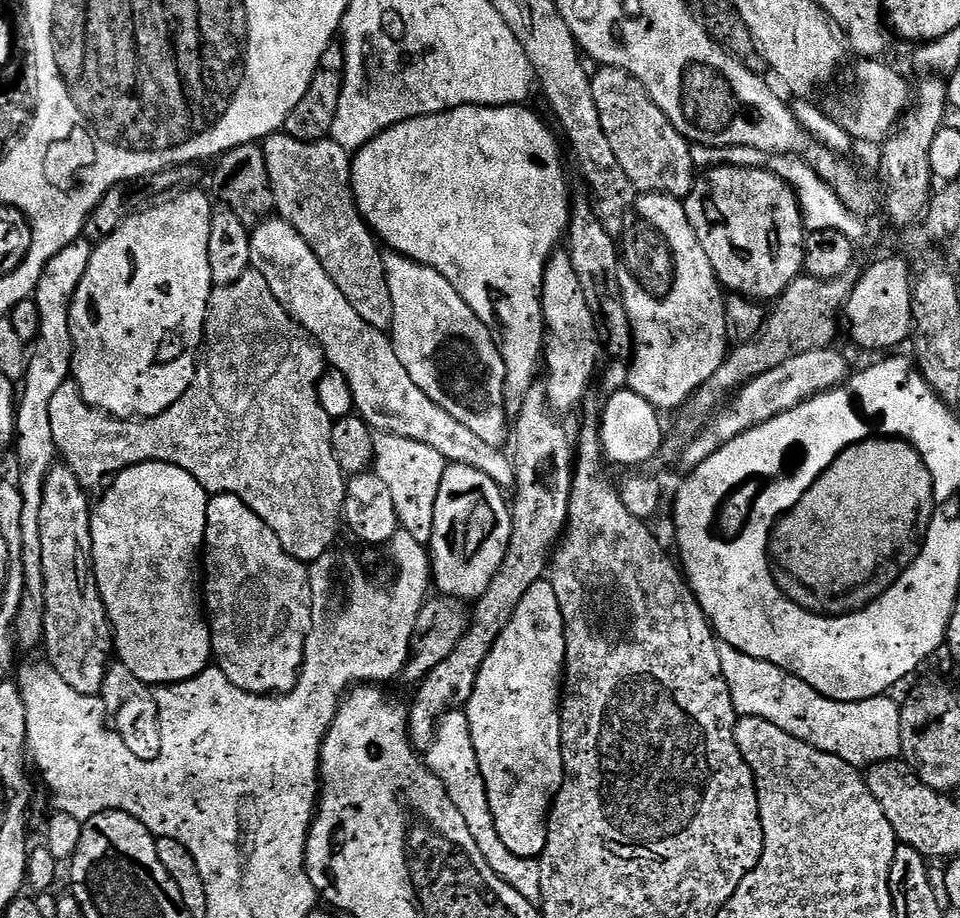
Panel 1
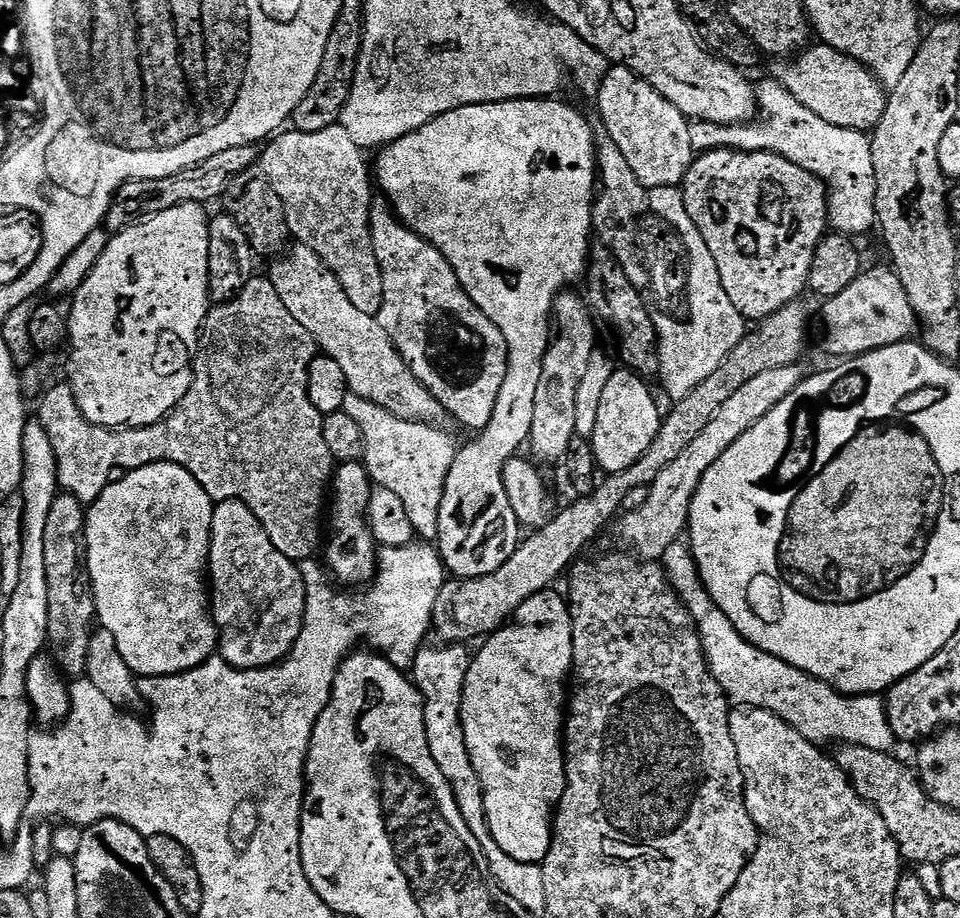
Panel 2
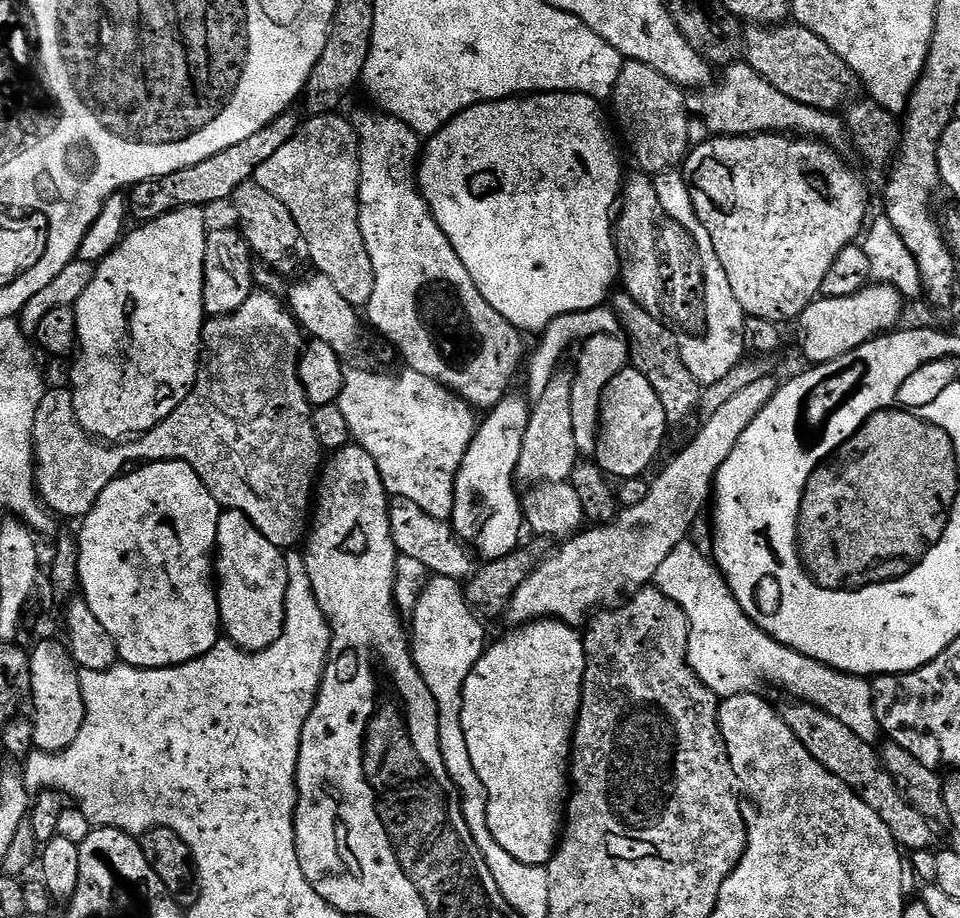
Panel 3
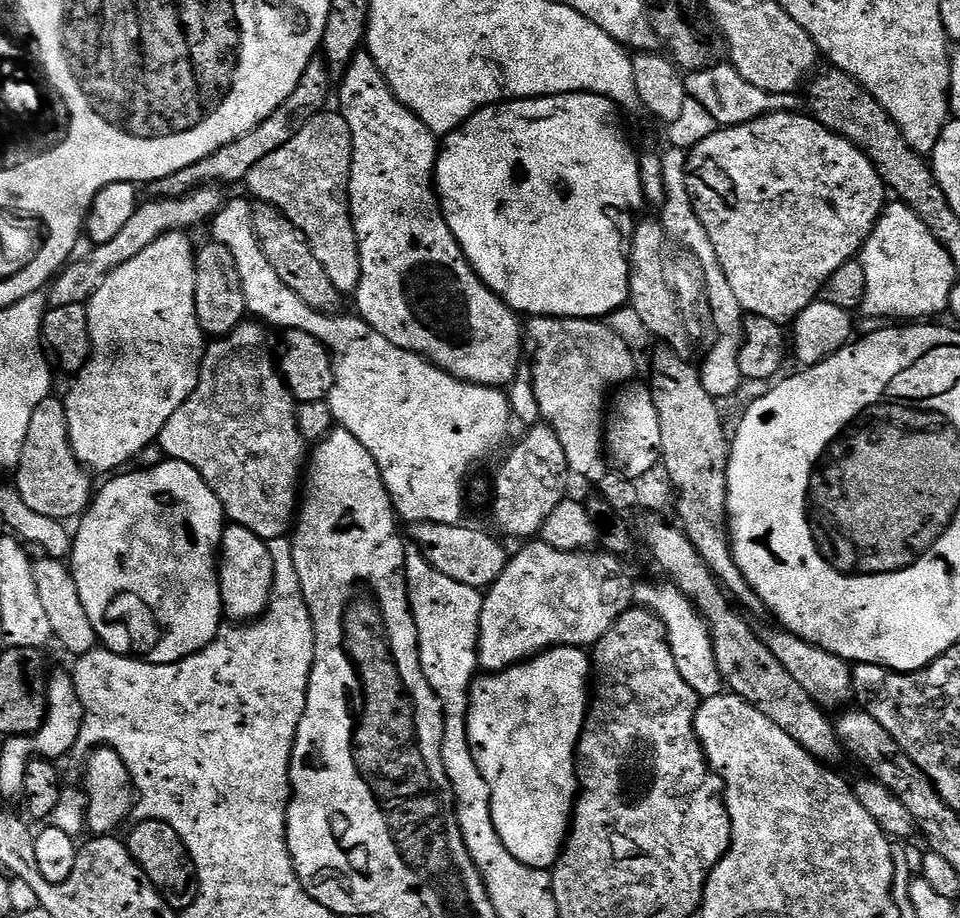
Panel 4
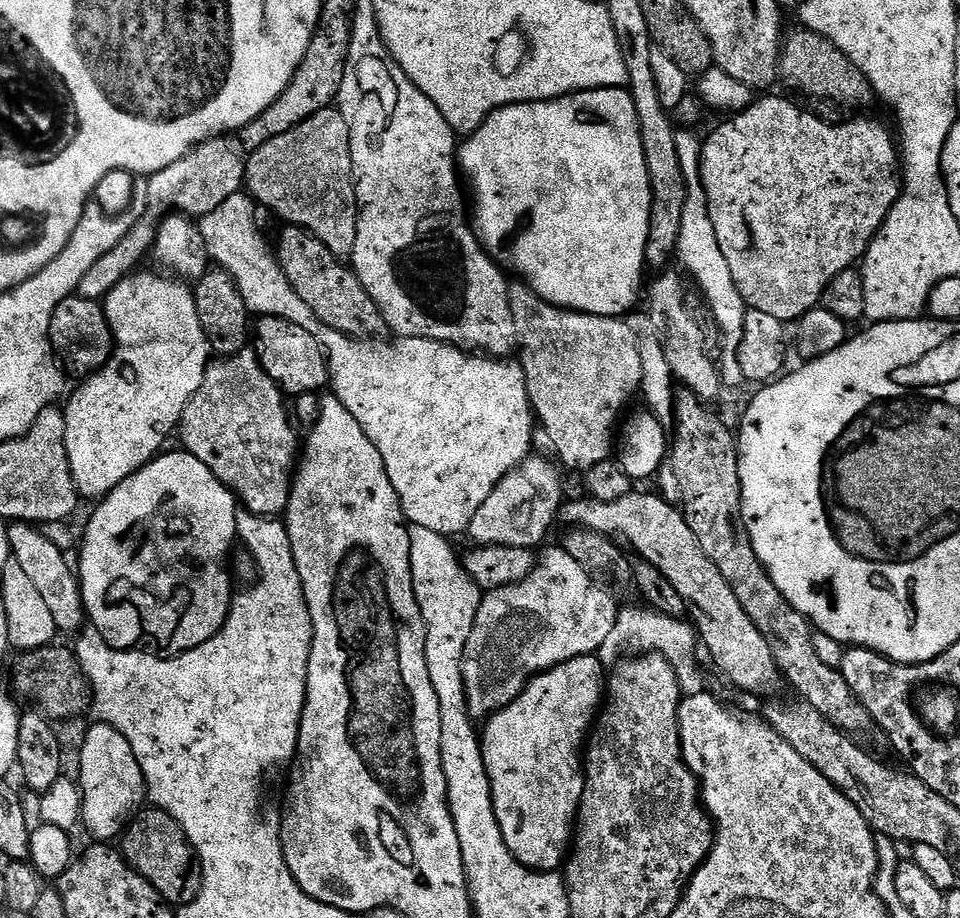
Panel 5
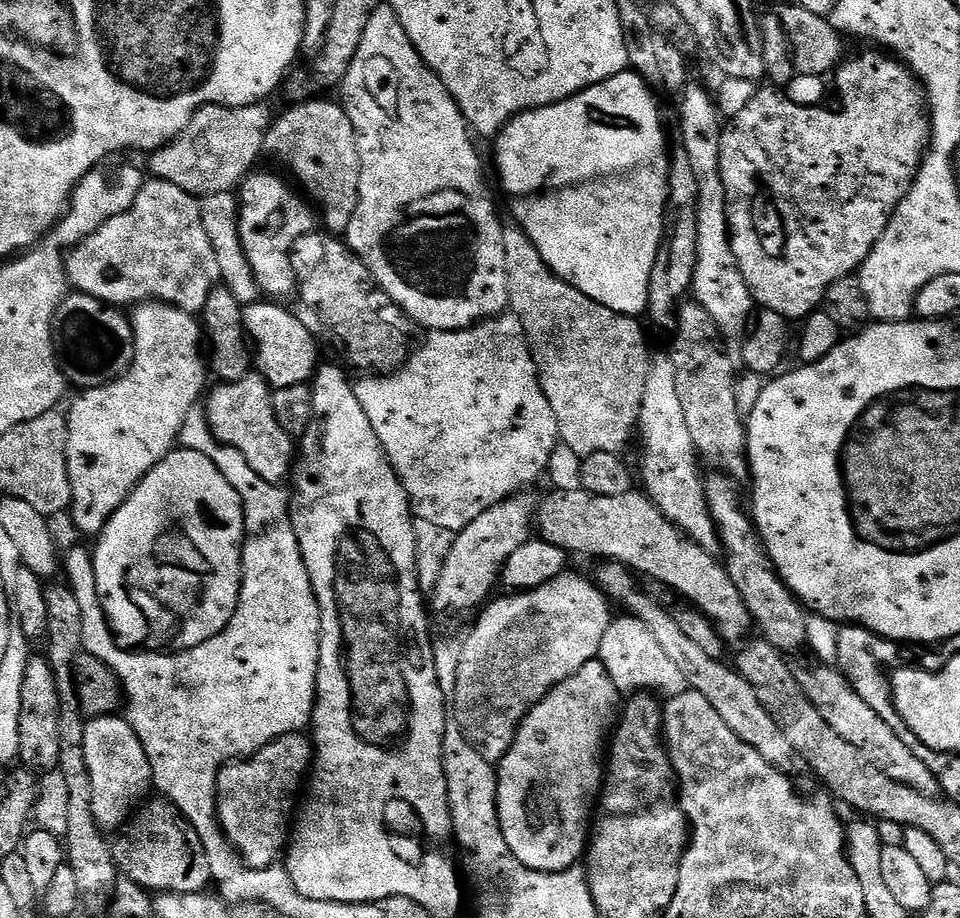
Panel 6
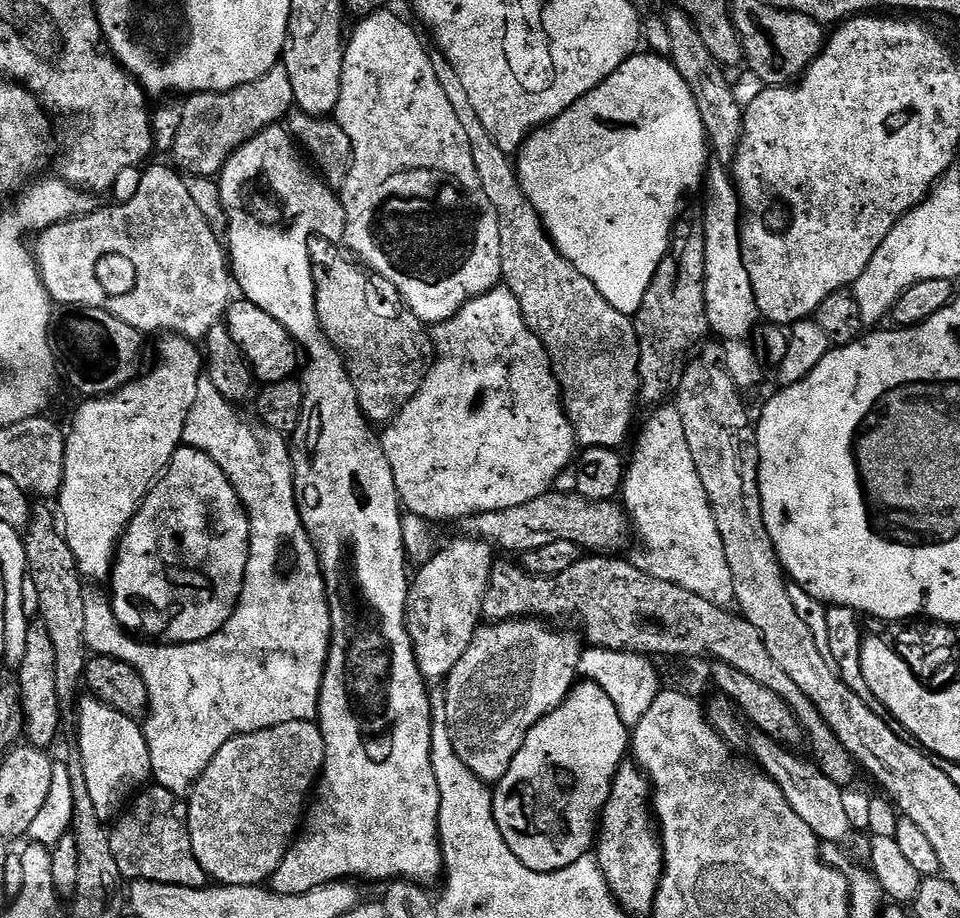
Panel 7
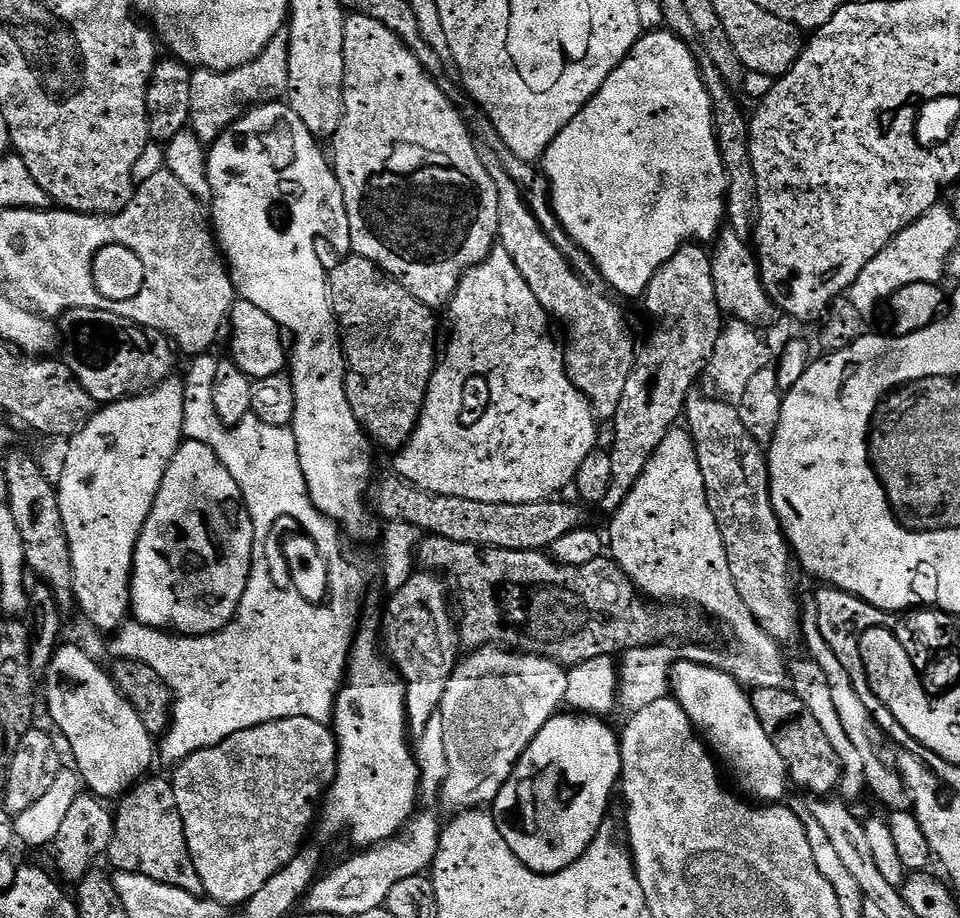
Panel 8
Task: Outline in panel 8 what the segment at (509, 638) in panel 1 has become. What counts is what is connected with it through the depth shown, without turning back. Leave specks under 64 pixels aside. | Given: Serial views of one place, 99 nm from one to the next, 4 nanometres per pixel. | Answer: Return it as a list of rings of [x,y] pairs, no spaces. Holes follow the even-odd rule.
[[[557,714],[538,730],[534,742],[522,754],[516,768],[510,774],[506,786],[497,794],[490,805],[490,811],[496,818],[506,846],[531,872],[551,874],[566,870],[594,842],[600,828],[606,823],[604,816],[608,812],[608,803],[612,800],[612,791],[617,791],[622,780],[624,767],[620,757],[620,738],[617,729],[607,724],[608,720],[599,715]]]

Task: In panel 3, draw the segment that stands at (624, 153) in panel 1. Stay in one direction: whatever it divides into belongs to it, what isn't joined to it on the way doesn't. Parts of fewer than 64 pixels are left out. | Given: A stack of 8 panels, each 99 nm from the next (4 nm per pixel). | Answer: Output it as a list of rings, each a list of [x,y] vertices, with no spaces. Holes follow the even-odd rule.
[[[637,60],[624,61],[610,104],[616,107],[616,120],[624,131],[624,140],[639,171],[649,174],[666,172],[675,169],[687,157],[690,151],[687,134],[690,113],[685,97],[685,89],[670,82],[670,78],[654,70],[654,66],[646,66],[646,62]]]

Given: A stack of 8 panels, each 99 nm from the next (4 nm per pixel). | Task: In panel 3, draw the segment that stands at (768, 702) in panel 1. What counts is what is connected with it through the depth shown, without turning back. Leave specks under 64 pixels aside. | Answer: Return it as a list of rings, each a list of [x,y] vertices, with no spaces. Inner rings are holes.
[[[685,542],[674,546],[669,556],[658,566],[658,574],[654,581],[655,587],[660,589],[666,598],[670,598],[686,614],[688,619],[688,664],[694,670],[694,674],[705,686],[718,698],[737,696],[743,692],[756,692],[759,684],[773,684],[784,692],[792,695],[793,701],[801,704],[809,704],[826,714],[830,718],[838,718],[842,726],[854,730],[858,738],[869,742],[881,739],[880,723],[874,714],[874,702],[872,701],[872,686],[865,677],[849,676],[847,672],[839,672],[814,658],[806,658],[806,654],[798,654],[790,646],[782,646],[766,630],[759,628],[748,615],[738,606],[734,594],[730,590],[724,576],[720,573],[715,563],[693,542]]]

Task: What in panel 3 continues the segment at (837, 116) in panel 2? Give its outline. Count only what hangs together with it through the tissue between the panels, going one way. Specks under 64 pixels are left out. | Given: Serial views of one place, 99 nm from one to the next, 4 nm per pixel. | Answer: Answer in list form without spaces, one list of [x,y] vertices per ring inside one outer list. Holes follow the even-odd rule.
[[[795,22],[749,27],[744,33],[744,56],[746,63],[782,94],[795,102],[829,113],[843,109],[849,103],[848,95],[858,88],[857,78],[850,66],[846,66],[846,62],[842,62],[842,58],[838,58],[838,54],[834,54],[822,38],[818,38],[818,34]]]

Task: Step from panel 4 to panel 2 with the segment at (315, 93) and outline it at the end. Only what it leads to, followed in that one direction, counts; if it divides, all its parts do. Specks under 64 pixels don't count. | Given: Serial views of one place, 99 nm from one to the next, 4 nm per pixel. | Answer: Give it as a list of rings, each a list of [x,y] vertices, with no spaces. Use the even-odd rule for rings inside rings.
[[[257,145],[234,146],[234,150],[222,150],[222,154],[214,154],[214,158],[206,158],[206,162],[198,162],[194,166],[184,168],[178,174],[170,174],[166,178],[142,178],[128,180],[112,196],[108,213],[104,216],[103,227],[115,234],[132,224],[139,224],[153,214],[162,214],[162,210],[170,210],[183,204],[211,205],[211,200],[219,201],[228,183],[238,174],[253,167],[258,160]]]

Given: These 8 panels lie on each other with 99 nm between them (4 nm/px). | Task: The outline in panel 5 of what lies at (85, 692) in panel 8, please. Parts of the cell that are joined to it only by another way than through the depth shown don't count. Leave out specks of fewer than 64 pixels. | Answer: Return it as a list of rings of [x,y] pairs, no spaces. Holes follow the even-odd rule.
[[[109,724],[93,725],[80,748],[78,785],[83,799],[82,824],[88,827],[93,841],[112,842],[123,833],[129,817],[145,803],[144,776],[138,758],[122,734]]]

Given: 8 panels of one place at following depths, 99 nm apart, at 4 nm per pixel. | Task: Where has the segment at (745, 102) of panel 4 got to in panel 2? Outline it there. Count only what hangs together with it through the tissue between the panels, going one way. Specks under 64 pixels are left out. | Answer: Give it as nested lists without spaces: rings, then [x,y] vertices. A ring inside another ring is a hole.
[[[766,76],[756,89],[759,116],[742,124],[718,124],[693,121],[690,144],[693,153],[711,152],[718,148],[736,148],[739,152],[772,152],[809,170],[829,187],[829,227],[844,236],[860,238],[875,229],[877,179],[871,137],[823,121],[814,110],[807,109],[791,92],[772,77]]]

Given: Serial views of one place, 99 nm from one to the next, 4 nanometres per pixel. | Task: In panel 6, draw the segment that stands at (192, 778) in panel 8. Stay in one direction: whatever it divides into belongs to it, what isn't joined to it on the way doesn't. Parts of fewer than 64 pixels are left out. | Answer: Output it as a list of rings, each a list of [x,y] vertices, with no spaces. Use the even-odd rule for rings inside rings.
[[[290,732],[271,740],[252,756],[225,764],[217,772],[216,816],[225,838],[245,864],[268,868],[277,863],[276,855],[285,851],[298,797],[305,787],[313,759],[311,739],[304,732]]]

